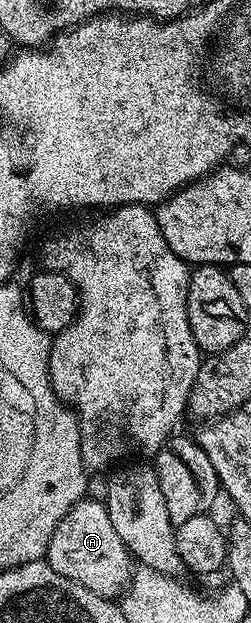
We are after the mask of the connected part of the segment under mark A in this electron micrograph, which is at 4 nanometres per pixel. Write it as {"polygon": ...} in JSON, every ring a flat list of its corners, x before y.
{"polygon":[[88,496,76,502,71,512,59,520,49,541,47,561,51,569,59,572,59,576,75,584,83,584,87,592,95,592,110,600,116,599,128,587,131,577,129,549,123,540,119,540,119,532,115,532,111,525,111,516,104,501]]}

